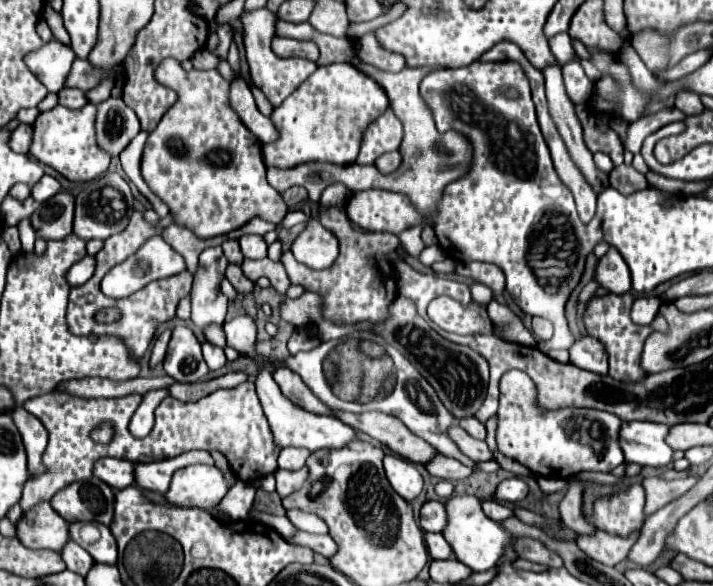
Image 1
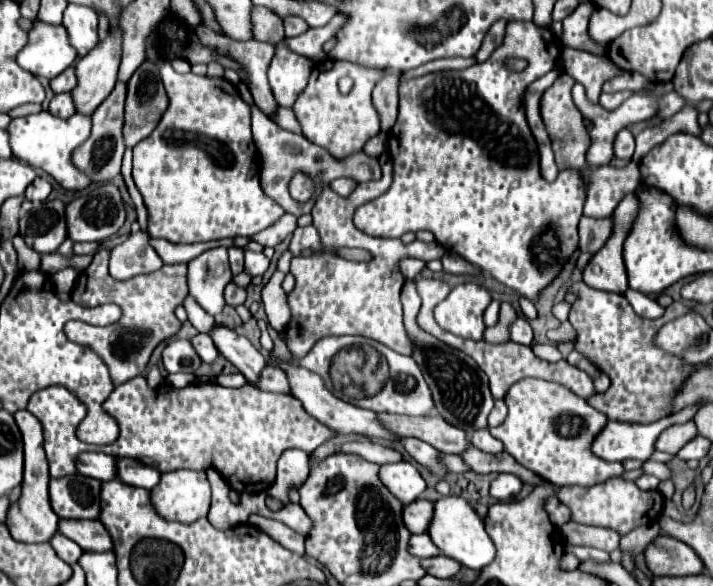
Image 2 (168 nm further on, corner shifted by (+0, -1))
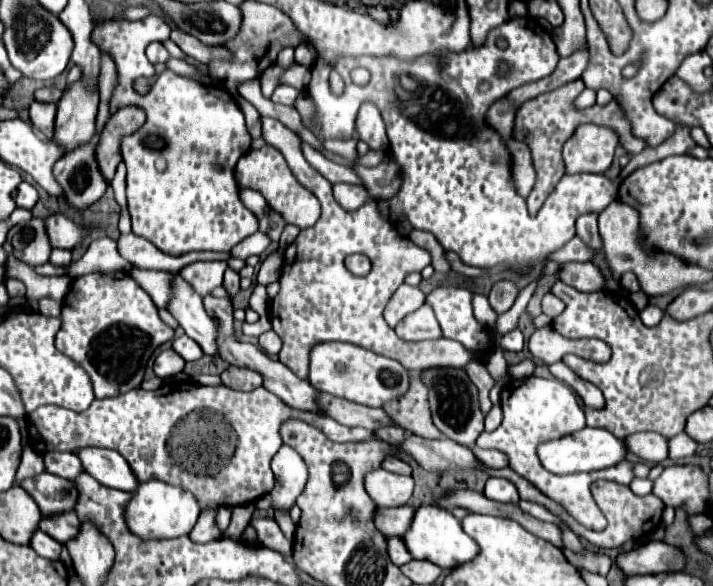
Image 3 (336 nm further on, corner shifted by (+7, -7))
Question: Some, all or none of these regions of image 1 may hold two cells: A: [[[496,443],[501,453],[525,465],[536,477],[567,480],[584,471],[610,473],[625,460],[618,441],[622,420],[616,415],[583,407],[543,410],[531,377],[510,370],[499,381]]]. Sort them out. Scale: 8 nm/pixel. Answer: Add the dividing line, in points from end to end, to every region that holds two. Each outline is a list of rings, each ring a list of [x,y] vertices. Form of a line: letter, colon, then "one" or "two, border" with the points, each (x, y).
A: one

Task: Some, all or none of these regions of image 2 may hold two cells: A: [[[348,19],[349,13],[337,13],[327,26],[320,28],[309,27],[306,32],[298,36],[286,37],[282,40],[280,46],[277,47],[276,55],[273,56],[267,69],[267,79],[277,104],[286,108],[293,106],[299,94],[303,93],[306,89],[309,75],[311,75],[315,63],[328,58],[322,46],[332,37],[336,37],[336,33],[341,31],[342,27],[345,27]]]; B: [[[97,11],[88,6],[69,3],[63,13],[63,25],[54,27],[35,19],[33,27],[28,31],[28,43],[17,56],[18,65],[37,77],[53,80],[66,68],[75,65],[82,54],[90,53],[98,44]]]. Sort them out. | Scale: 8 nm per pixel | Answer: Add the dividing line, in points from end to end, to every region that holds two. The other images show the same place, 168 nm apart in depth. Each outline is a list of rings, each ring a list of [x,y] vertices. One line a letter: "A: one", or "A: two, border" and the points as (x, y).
A: two, border (280, 46), (285, 46), (295, 53), (305, 55), (314, 63)
B: two, border (63, 25), (69, 44), (80, 55)

